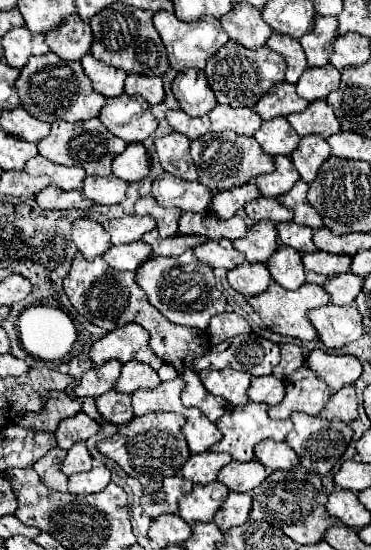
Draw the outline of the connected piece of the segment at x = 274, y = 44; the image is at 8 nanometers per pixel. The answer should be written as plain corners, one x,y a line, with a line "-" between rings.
273,33
267,41
267,47
271,47
273,51
281,53
287,61
287,75
285,79
289,83
297,83
297,79
301,77
301,73
307,69
307,61
305,61
305,53
299,45
299,41
295,41
293,37
283,37
279,33

